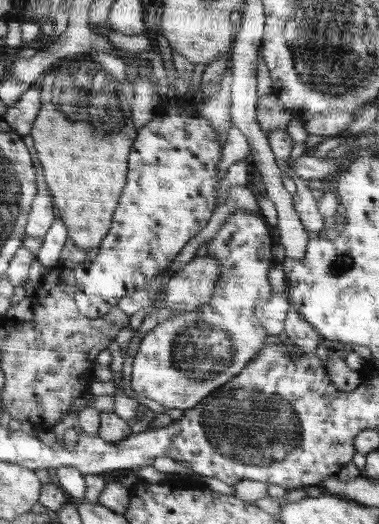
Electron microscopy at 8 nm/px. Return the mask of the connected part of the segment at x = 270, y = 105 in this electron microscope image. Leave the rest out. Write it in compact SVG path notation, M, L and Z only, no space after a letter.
M272 93L260 97L256 114L258 114L260 129L266 134L266 137L268 137L270 130L288 129L290 120L299 117L294 111L285 108L279 97Z

